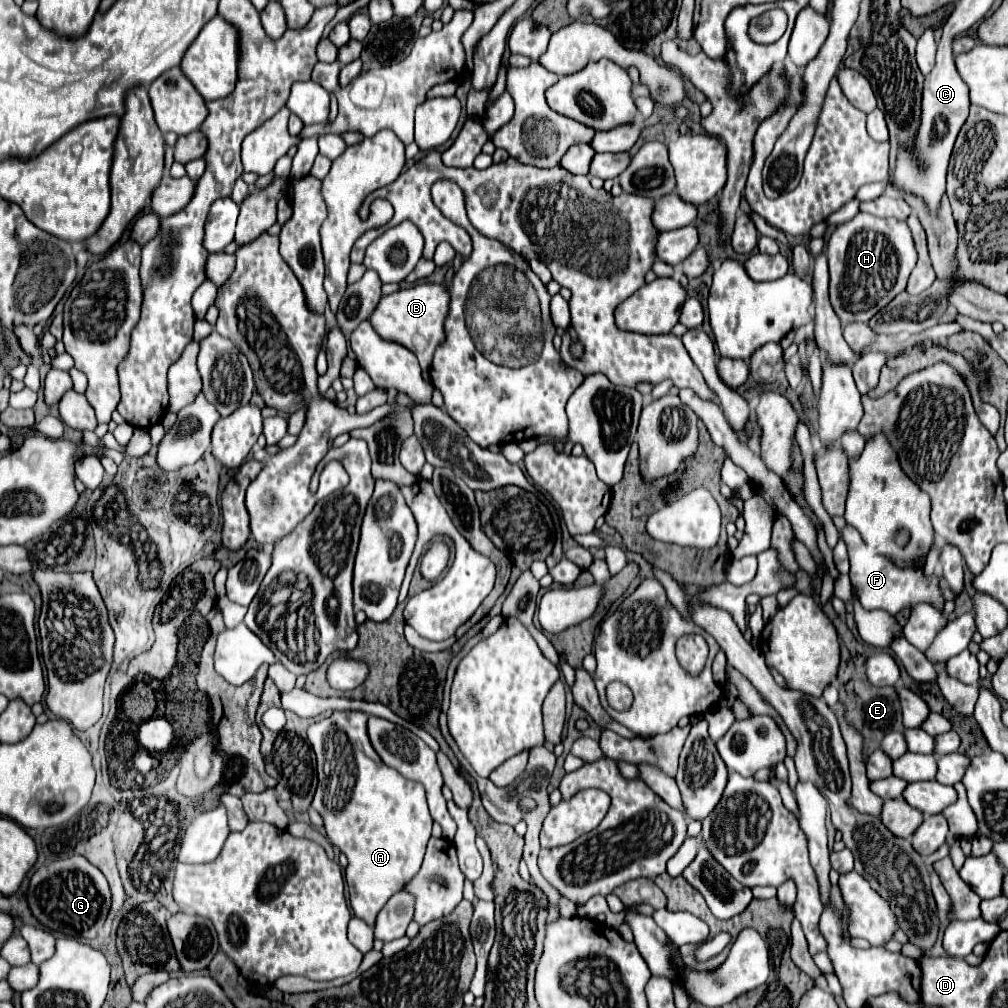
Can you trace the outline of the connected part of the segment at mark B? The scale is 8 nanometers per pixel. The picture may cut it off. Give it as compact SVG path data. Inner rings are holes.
M415 284L411 288L399 290L395 294L383 296L377 310L369 318L373 328L385 340L399 342L407 346L419 358L421 368L429 368L433 352L445 342L445 316L449 314L449 288L445 284Z

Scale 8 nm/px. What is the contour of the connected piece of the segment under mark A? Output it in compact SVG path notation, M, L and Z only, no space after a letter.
M333 712L323 722L313 724L307 730L307 736L317 754L319 774L319 784L311 806L323 816L327 838L331 840L331 844L335 844L347 856L344 878L353 914L373 926L373 920L387 904L387 900L395 892L403 890L421 868L433 824L427 810L425 790L421 784L403 778L397 770L385 766L381 760L373 760L365 754L365 748L371 746L367 740L369 736L365 712Z

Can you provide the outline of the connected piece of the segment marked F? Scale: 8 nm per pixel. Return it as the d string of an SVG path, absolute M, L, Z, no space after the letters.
M847 526L841 532L841 538L847 542L847 550L849 550L849 560L851 560L851 584L855 590L855 596L859 600L859 604L865 610L885 610L889 614L899 614L903 608L915 608L917 604L925 602L925 604L933 604L933 608L937 608L939 612L943 612L943 592L941 592L941 582L943 578L939 574L925 574L925 560L921 560L917 566L897 566L893 564L887 556L879 556L879 554L871 554L867 550L867 544L861 540L861 534Z

